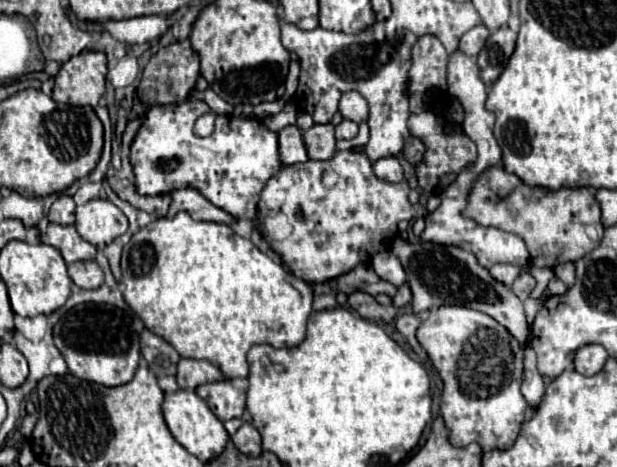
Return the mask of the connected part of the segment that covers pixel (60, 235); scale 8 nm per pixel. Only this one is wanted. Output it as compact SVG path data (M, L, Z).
M47 224L41 232L41 242L57 248L67 264L79 262L79 260L93 260L95 258L95 246L83 240L75 226L61 226L61 224Z

